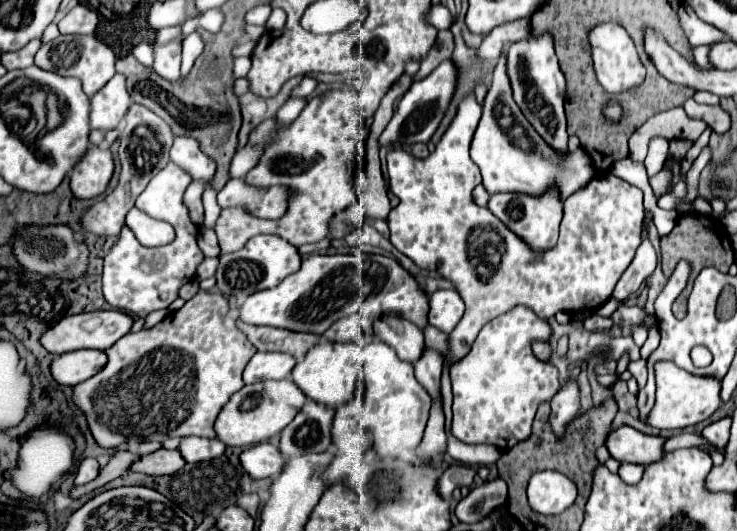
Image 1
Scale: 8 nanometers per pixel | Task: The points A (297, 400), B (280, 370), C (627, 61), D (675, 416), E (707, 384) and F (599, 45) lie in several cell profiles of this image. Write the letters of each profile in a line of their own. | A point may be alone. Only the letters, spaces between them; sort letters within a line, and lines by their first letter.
A
B
C F
D E

